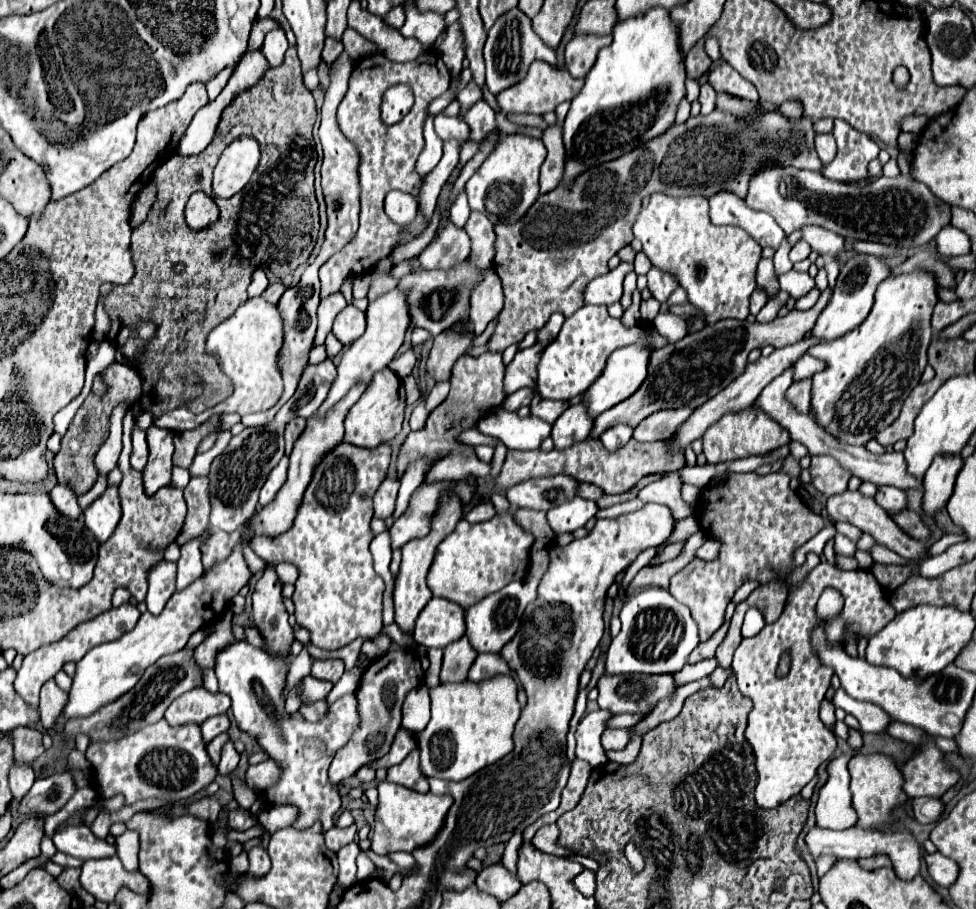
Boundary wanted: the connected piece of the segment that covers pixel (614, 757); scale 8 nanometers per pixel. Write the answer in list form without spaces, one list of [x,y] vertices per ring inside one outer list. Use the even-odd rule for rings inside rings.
[[[632,736],[628,748],[619,751],[607,751],[606,756],[609,761],[618,762],[618,764],[630,764],[636,756],[638,756],[638,750],[640,750],[640,744],[642,744],[642,738],[640,736]]]

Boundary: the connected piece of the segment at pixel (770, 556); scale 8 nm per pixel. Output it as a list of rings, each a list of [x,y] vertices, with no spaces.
[[[754,472],[735,473],[726,484],[720,486],[712,486],[708,490],[704,490],[704,498],[702,498],[702,514],[700,514],[700,522],[702,528],[714,536],[722,540],[722,548],[716,560],[712,562],[690,562],[686,568],[682,568],[680,572],[676,572],[670,580],[670,588],[668,592],[680,600],[682,604],[686,604],[692,612],[692,618],[698,624],[700,630],[700,640],[708,640],[720,626],[722,626],[722,616],[726,612],[726,606],[730,602],[730,598],[734,596],[734,592],[748,580],[758,580],[760,586],[768,584],[768,582],[776,582],[776,580],[784,580],[786,574],[792,568],[794,562],[794,552],[806,544],[812,536],[816,536],[822,528],[826,526],[834,526],[834,522],[830,518],[824,518],[822,514],[814,514],[804,502],[800,502],[800,496],[796,492],[790,490],[788,486],[790,476],[782,474],[782,472],[766,474],[760,476]]]

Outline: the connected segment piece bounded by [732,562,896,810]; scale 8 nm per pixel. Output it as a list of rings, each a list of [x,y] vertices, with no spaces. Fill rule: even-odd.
[[[820,562],[800,584],[800,588],[788,596],[782,616],[776,622],[764,626],[756,636],[744,638],[736,648],[732,670],[738,680],[738,688],[754,702],[746,728],[746,740],[754,750],[758,772],[754,798],[756,804],[766,810],[776,808],[792,796],[800,794],[800,790],[816,776],[818,766],[830,760],[836,750],[834,734],[822,724],[818,716],[820,702],[830,688],[834,670],[820,664],[810,644],[812,630],[816,624],[820,624],[816,616],[816,602],[826,586],[840,590],[844,596],[842,614],[838,618],[826,620],[828,640],[842,642],[846,632],[852,632],[858,638],[862,634],[870,638],[896,616],[894,608],[884,598],[882,586],[870,570],[858,568],[848,572],[834,568],[828,562]],[[782,654],[792,658],[792,668],[786,676],[778,678],[776,668]]]

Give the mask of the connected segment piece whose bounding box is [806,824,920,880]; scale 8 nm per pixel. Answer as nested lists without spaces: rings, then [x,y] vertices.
[[[814,824],[806,834],[806,848],[814,860],[820,856],[832,858],[868,858],[872,854],[888,854],[894,862],[896,876],[900,880],[912,880],[920,870],[920,846],[910,832],[884,832],[884,830],[862,830],[862,828],[848,828],[848,830],[828,830]]]

